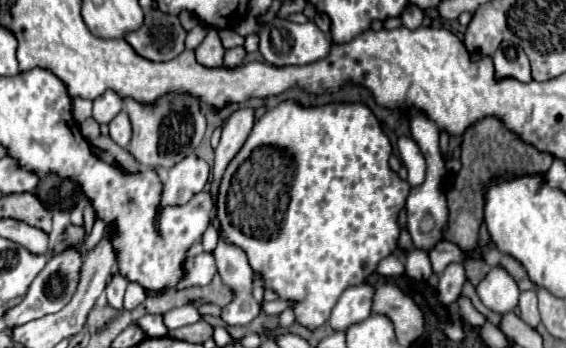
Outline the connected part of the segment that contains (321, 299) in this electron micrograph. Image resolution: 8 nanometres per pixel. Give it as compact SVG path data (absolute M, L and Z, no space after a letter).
M284 100L276 108L268 110L260 120L256 120L248 140L244 142L240 152L230 160L230 166L226 166L226 172L222 176L218 196L216 196L218 198L216 200L216 220L220 224L220 234L222 234L222 238L226 238L226 242L230 242L246 252L252 270L264 278L266 288L274 288L280 294L280 298L284 298L284 300L296 300L294 312L296 312L296 320L300 324L304 324L308 328L322 326L330 318L330 312L336 306L342 292L350 286L362 284L376 270L378 262L396 250L396 240L400 234L398 212L406 204L406 198L410 194L410 184L400 180L398 174L392 172L392 168L388 166L390 154L392 154L390 140L368 106L356 104L356 102L354 104L334 102L334 104L324 104L324 106L300 106L296 100Z

